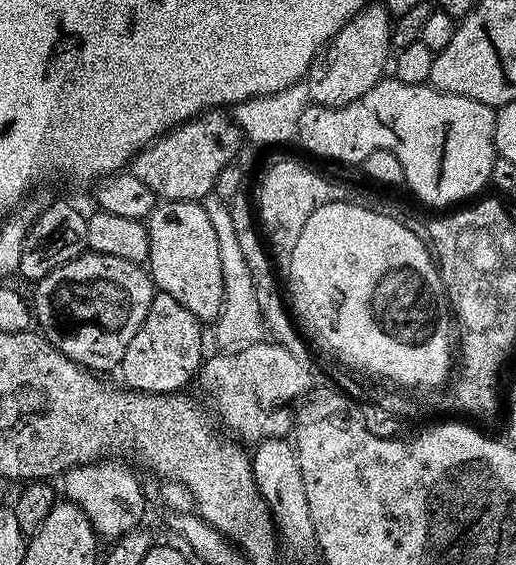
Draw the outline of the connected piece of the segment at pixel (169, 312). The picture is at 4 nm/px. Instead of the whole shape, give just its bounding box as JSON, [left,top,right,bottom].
[117,293,203,395]

